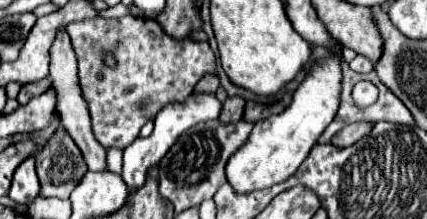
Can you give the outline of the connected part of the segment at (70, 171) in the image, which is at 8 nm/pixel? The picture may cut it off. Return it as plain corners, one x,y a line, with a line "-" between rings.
63,125
55,129
41,153
35,155
35,161
41,183
39,195
43,197
69,199
79,179
87,173
87,163

